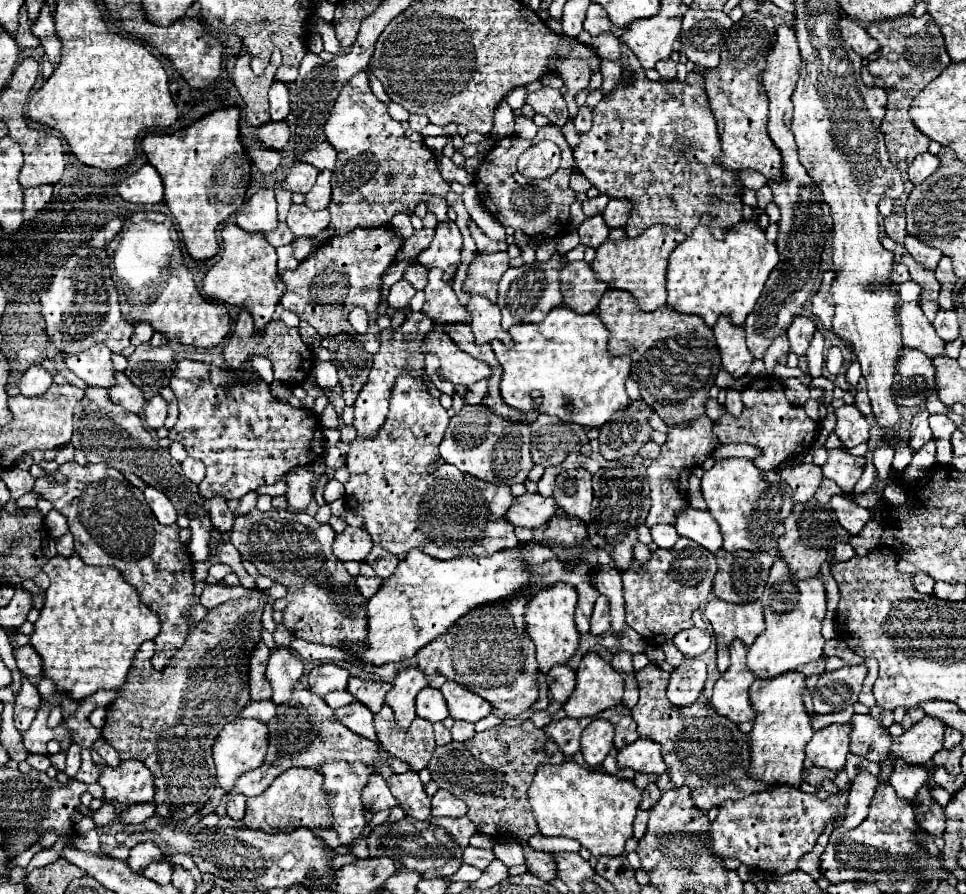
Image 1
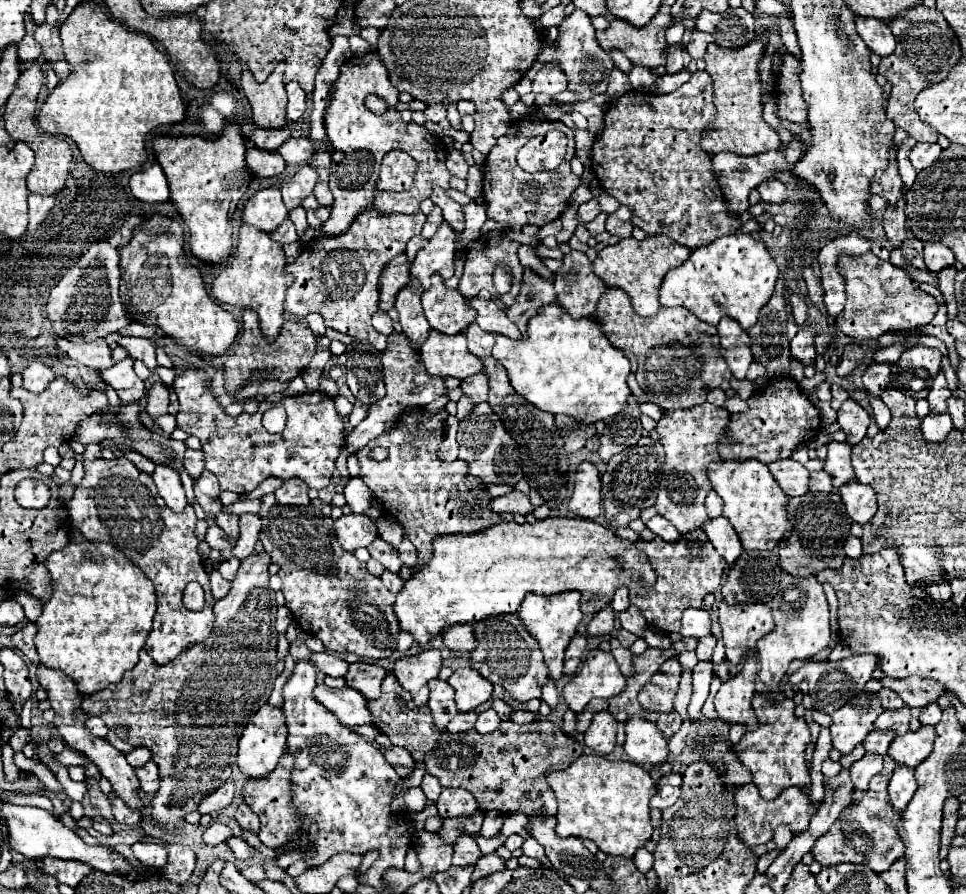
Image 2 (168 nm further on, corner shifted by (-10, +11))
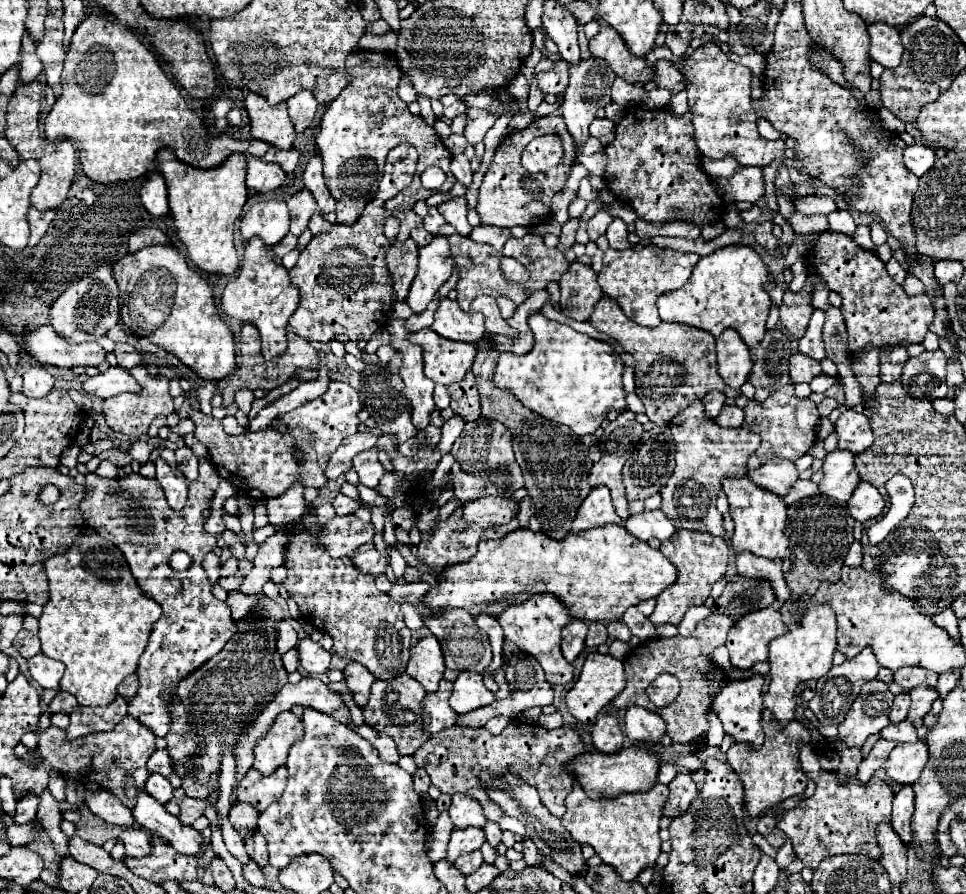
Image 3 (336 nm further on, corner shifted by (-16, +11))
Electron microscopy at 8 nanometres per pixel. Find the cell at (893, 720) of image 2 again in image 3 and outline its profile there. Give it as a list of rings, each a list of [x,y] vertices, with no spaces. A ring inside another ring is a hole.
[[[924,686],[922,688],[912,688],[912,692],[908,692],[908,694],[912,698],[912,706],[910,706],[910,712],[908,712],[910,722],[920,720],[932,708],[932,702],[936,698],[940,698],[936,688],[924,688]]]

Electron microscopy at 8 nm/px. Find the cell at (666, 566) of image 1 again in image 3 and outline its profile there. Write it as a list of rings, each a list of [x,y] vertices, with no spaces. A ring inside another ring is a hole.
[[[676,530],[670,540],[664,540],[660,546],[660,552],[672,560],[672,564],[678,568],[678,580],[676,584],[668,586],[660,596],[656,610],[650,614],[650,622],[656,624],[674,624],[678,626],[688,608],[702,606],[704,600],[710,596],[710,588],[716,580],[720,580],[728,568],[728,544],[724,538],[708,536],[702,532],[680,532]]]

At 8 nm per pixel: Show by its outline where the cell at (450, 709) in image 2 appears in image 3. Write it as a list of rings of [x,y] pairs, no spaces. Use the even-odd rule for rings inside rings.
[[[440,680],[438,690],[424,696],[424,716],[422,716],[422,724],[424,724],[426,732],[434,734],[434,732],[440,732],[440,730],[450,728],[450,726],[456,724],[458,714],[448,704],[450,694],[452,694],[452,682]]]

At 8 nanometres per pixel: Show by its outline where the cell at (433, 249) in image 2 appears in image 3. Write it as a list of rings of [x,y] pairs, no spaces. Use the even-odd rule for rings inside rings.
[[[438,236],[428,246],[418,248],[418,270],[410,284],[406,304],[414,314],[426,310],[438,288],[452,276],[452,258],[448,240]]]

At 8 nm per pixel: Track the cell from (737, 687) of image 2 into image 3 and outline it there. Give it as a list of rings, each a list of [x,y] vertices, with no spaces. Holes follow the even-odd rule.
[[[760,674],[748,678],[748,680],[730,680],[720,694],[716,696],[714,704],[712,704],[712,712],[720,718],[722,726],[724,726],[724,734],[732,736],[734,742],[746,744],[750,748],[758,748],[764,744],[764,732],[760,726],[760,716],[762,716],[762,684],[764,678]]]

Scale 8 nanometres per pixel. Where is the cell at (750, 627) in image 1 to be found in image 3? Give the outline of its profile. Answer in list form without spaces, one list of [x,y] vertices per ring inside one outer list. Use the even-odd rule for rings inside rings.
[[[764,608],[742,616],[728,632],[726,648],[734,668],[750,670],[756,662],[768,660],[768,644],[772,638],[786,634],[786,626],[776,608]]]

